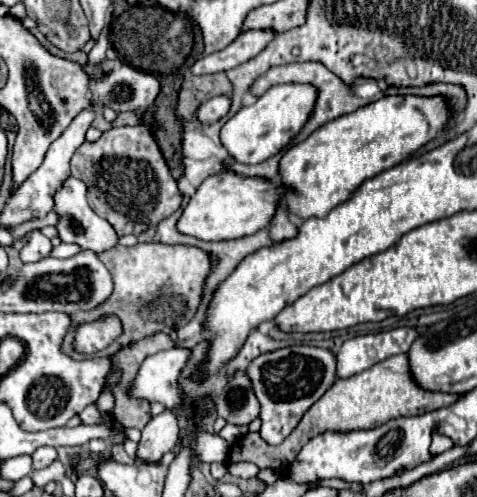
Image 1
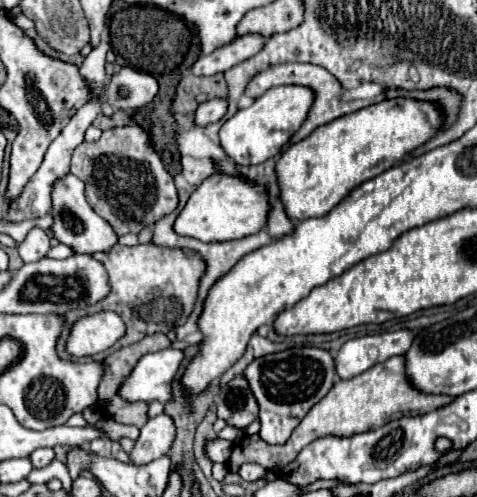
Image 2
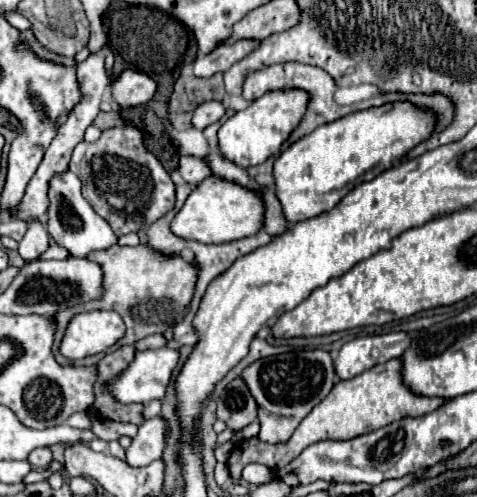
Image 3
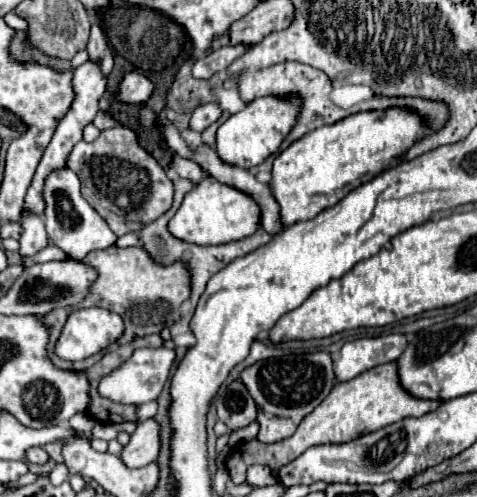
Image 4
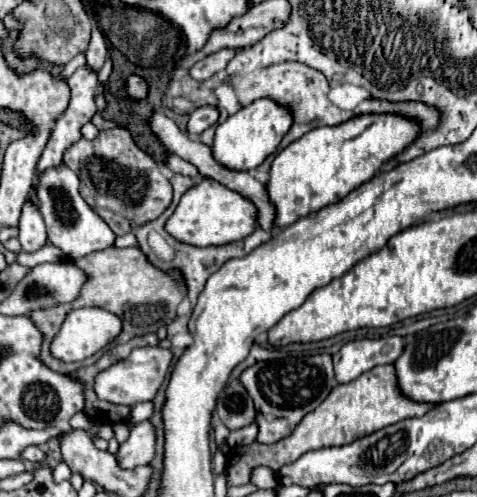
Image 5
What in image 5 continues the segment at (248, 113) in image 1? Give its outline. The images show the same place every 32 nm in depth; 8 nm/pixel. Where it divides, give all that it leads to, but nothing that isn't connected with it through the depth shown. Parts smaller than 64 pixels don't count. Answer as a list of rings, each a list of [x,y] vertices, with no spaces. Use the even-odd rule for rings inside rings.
[[[268,98],[254,100],[250,106],[244,106],[240,112],[230,116],[224,124],[216,128],[214,146],[212,146],[214,158],[232,170],[252,170],[278,150],[290,126],[292,126],[290,108],[284,108],[282,104],[276,104],[274,100]]]

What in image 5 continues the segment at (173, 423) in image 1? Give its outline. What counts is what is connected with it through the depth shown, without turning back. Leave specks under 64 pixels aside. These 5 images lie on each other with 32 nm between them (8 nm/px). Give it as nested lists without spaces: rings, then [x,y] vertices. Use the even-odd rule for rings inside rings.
[[[150,420],[136,424],[130,430],[130,438],[120,444],[116,454],[122,468],[138,468],[150,464],[156,454],[156,428]]]

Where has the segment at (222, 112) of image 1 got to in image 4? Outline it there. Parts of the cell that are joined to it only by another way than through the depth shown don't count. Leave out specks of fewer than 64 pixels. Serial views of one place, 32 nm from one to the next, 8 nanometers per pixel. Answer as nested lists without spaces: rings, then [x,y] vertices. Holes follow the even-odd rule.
[[[216,102],[202,104],[202,106],[198,106],[198,108],[192,112],[190,128],[196,130],[196,132],[202,132],[202,130],[208,128],[210,124],[214,124],[220,116],[222,116],[222,108],[220,108],[220,104],[216,104]]]

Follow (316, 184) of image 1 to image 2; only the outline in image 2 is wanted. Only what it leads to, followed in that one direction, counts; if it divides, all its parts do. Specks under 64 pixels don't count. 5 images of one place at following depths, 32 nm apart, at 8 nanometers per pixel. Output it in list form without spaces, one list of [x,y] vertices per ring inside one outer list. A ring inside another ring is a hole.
[[[388,98],[316,128],[308,138],[304,138],[298,144],[292,144],[276,162],[280,200],[286,206],[286,214],[298,220],[326,216],[336,204],[340,204],[340,200],[344,200],[344,196],[348,196],[348,192],[352,192],[352,188],[392,168],[392,164],[402,162],[412,150],[426,144],[438,130],[440,130],[440,108],[436,108],[436,104],[428,100],[414,100],[414,98]]]

